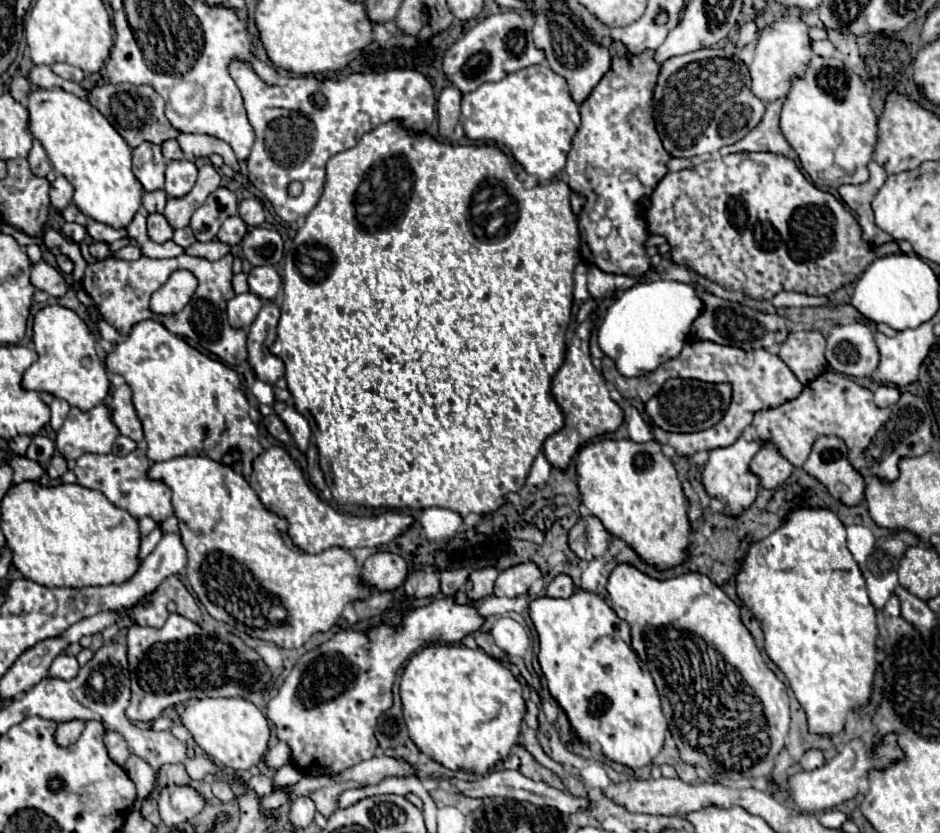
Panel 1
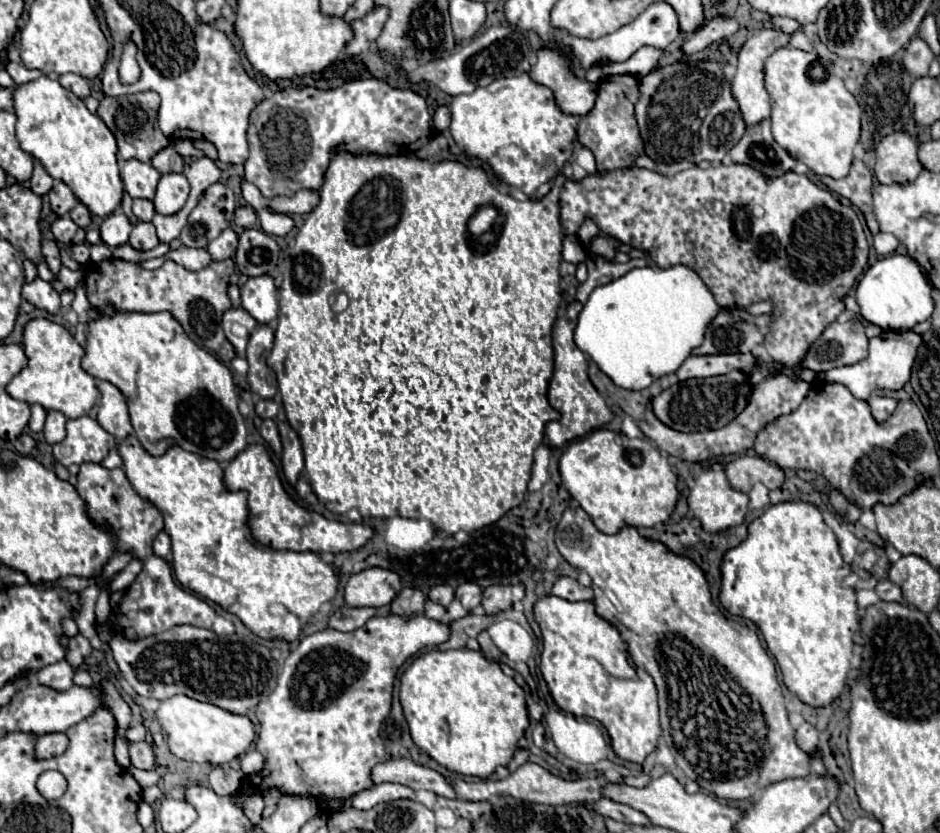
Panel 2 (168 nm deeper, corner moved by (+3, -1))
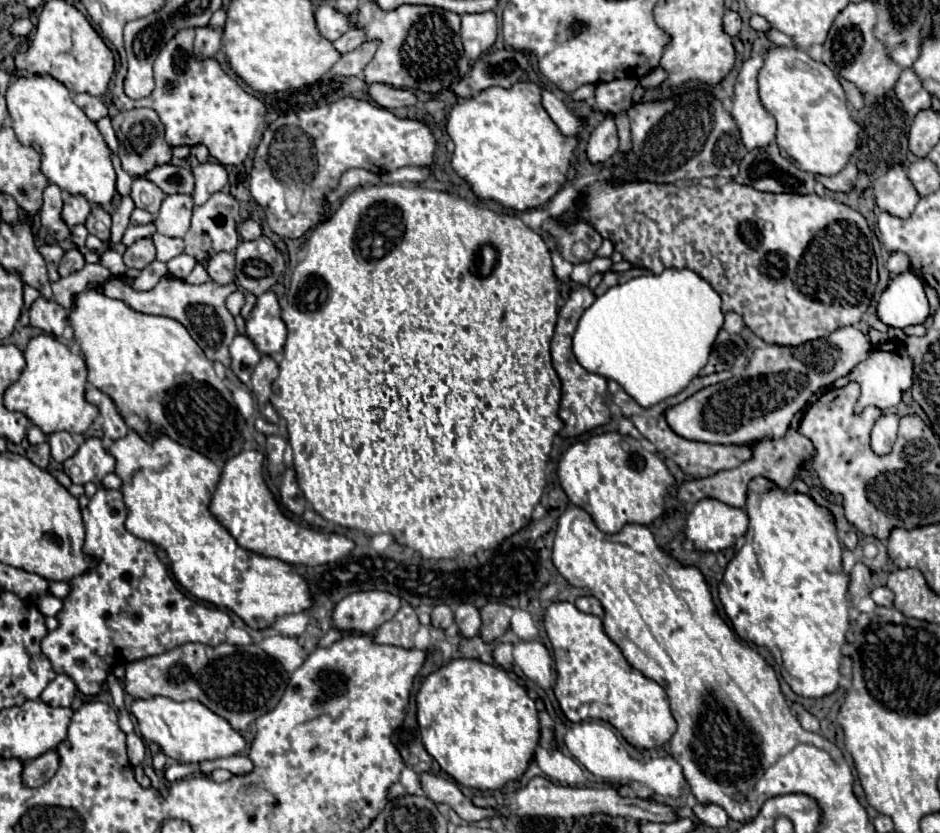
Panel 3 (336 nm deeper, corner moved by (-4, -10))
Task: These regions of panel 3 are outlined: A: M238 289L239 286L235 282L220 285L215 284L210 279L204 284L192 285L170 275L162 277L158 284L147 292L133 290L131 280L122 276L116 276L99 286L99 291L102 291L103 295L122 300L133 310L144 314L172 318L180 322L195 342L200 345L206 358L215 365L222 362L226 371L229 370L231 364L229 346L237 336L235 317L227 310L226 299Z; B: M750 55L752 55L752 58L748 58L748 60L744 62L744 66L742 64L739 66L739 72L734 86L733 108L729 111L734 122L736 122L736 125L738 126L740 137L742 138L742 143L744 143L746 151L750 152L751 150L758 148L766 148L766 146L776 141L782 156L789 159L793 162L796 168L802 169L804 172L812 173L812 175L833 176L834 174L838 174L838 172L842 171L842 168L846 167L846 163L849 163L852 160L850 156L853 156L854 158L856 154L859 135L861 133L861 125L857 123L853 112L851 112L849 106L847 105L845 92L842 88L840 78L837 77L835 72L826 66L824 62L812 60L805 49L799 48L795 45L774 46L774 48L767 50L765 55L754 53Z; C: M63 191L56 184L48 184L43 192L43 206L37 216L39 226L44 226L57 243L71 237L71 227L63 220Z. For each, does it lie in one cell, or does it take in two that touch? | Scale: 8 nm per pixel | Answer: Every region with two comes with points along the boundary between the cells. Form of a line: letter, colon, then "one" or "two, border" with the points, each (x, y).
A: one
B: two, border (763, 55), (762, 64), (757, 72), (757, 94), (761, 105), (776, 125), (775, 140)
C: one

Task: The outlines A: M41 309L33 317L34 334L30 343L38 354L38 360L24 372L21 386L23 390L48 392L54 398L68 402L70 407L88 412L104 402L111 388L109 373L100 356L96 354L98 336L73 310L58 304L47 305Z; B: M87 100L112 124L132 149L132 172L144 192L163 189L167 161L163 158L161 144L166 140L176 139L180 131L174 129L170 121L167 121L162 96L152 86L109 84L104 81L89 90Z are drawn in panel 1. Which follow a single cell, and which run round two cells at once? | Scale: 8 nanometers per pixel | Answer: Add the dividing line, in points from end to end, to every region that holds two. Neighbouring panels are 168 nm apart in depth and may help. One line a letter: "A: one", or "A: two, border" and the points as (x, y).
A: one
B: two, border (160, 145), (144, 141), (132, 149)

